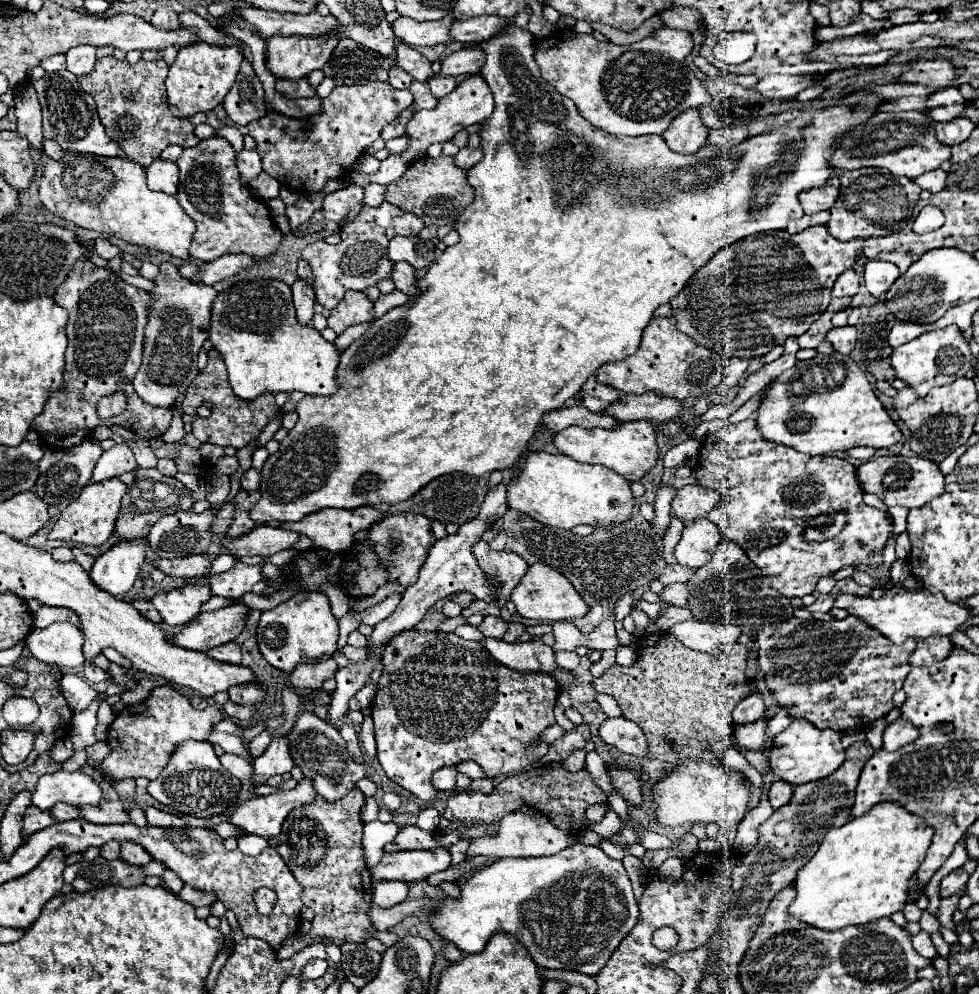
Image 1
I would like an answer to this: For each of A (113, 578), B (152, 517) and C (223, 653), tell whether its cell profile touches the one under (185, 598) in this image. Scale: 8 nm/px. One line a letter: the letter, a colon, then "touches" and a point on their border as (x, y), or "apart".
A: apart
B: apart
C: apart

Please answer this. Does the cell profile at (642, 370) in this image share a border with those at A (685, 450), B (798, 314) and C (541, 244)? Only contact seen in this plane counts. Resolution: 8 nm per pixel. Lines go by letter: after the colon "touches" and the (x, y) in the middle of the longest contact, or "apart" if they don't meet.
A: apart
B: touches (693, 338)
C: touches (629, 354)

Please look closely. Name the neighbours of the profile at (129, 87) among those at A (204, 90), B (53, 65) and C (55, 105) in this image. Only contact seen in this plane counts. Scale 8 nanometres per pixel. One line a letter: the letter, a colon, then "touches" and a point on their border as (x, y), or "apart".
A: touches (167, 98)
B: apart
C: touches (98, 115)

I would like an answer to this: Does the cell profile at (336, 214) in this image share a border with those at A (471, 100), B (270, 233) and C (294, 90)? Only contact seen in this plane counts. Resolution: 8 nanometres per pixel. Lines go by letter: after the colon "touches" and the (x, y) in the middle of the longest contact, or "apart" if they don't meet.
A: touches (356, 185)
B: apart
C: apart

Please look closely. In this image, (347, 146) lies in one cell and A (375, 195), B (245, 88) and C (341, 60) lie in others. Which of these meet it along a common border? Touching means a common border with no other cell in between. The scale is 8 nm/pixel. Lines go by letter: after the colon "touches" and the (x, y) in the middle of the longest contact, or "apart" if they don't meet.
A: apart
B: touches (256, 118)
C: touches (362, 81)

